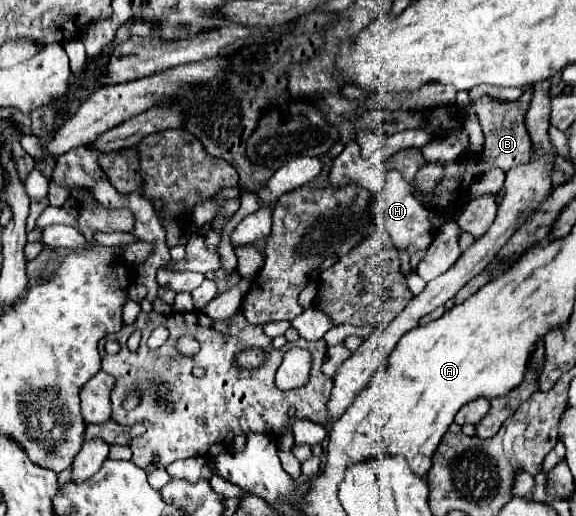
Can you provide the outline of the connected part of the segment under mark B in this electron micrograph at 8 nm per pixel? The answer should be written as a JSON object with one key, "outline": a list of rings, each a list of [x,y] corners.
{"outline":[[[526,90],[524,96],[516,102],[500,104],[500,102],[494,102],[490,96],[480,96],[474,102],[474,112],[476,112],[476,116],[482,124],[484,136],[486,136],[486,144],[484,144],[486,160],[489,160],[493,167],[500,168],[502,172],[508,172],[514,166],[530,162],[532,144],[530,144],[530,136],[524,126],[524,116],[530,106],[530,98],[532,98],[532,90]]]}

